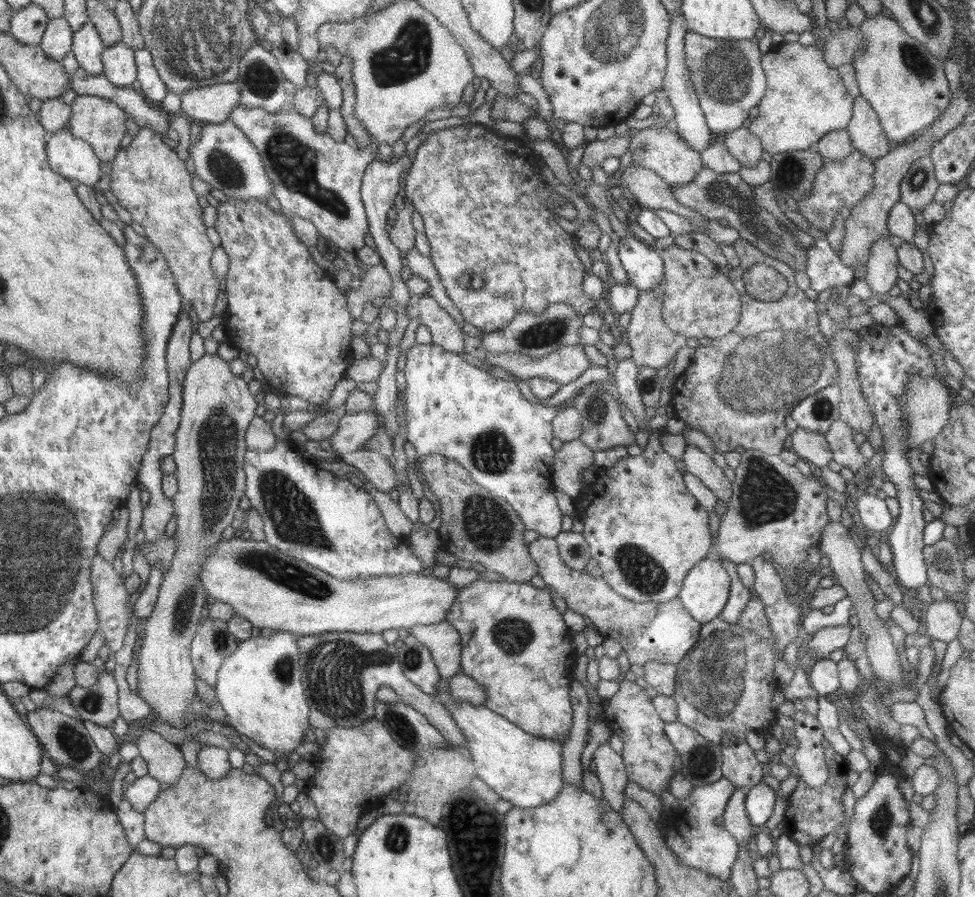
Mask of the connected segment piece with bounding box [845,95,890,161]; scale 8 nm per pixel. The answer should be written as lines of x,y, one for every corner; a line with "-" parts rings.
861,95
853,99
853,113
845,128
854,149
860,149
873,161
890,151
888,138
884,134
878,115

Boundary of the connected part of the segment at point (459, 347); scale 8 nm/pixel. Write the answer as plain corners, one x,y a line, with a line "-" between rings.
428,294
418,298
414,307
421,323
430,330
432,343
448,352
463,355
464,335
461,326
432,295

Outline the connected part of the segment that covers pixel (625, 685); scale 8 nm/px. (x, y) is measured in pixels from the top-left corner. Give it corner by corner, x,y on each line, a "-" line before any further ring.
621,678
619,690
616,694
603,702
606,724
616,724
622,734
624,746
623,758
628,780
636,782
644,790
661,795
664,790
669,791
672,776
680,772
683,762
677,750
672,746
665,733
665,722
656,713
654,704
646,694
646,690
636,685
634,681

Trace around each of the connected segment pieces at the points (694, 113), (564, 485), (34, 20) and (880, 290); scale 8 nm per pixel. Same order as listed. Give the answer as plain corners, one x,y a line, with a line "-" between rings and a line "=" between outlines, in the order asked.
682,12
679,15
669,15
668,22
670,22
670,27
667,40
667,68
661,89
664,90
664,94
666,94
674,107
673,129
677,131
690,147
700,153
707,148
710,144
710,139
715,135
708,128
705,114
699,105
695,87
692,85
691,72
689,67
686,66
684,37
689,28
684,16
682,16
=
579,438
562,444
555,452
555,460
551,467
551,480
556,489
566,496
578,499
582,486
582,470
595,464
595,452
583,444
=
31,3
20,11
14,12
8,32
25,45
40,45
48,22
44,10
=
889,236
874,242
864,266
867,271
861,279
866,280
874,294
878,296
886,294
896,285
896,278
899,277
897,273
899,260

